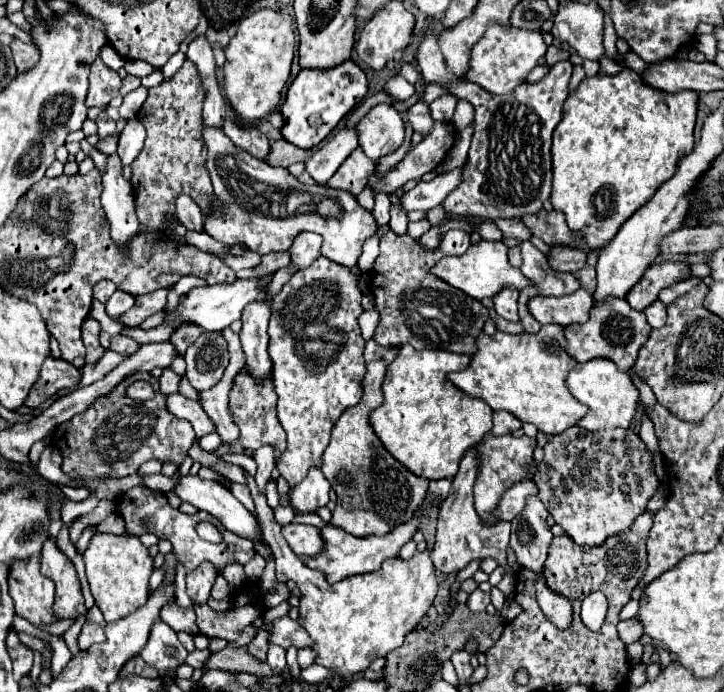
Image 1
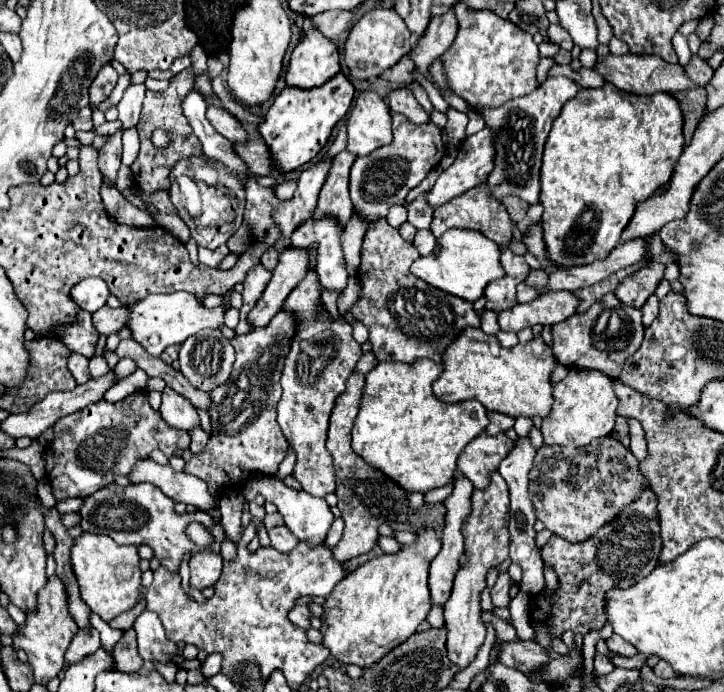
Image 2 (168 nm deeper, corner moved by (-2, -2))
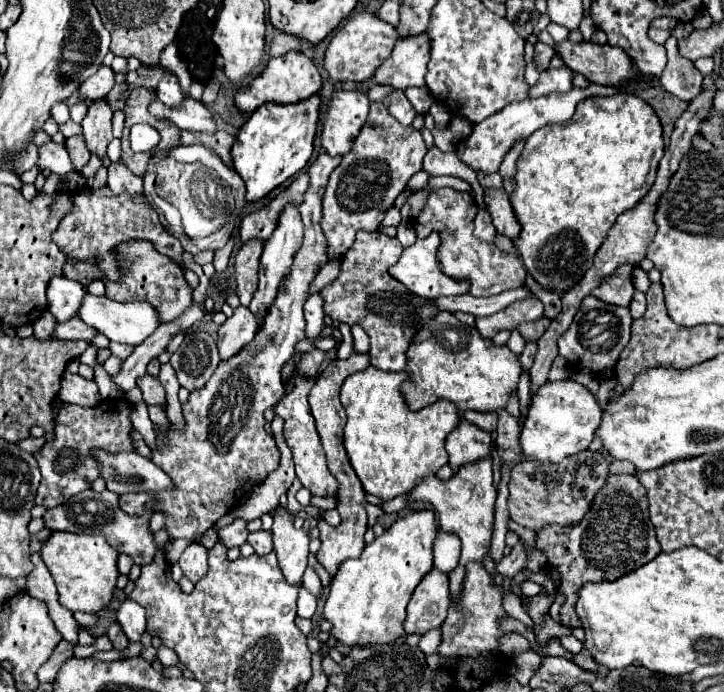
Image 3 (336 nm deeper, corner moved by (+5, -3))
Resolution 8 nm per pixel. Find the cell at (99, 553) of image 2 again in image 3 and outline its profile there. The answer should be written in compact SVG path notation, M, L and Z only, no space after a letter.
M53 531L41 549L41 557L55 579L59 603L69 611L99 613L113 601L113 593L117 589L119 579L119 553L105 541L105 537Z

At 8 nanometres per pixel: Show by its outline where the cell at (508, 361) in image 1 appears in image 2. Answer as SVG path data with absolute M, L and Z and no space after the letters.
M466 328L456 342L444 352L444 370L432 382L432 392L442 402L478 400L486 410L508 416L548 416L552 408L552 384L548 374L558 364L552 350L540 336L528 344L516 344L514 348L502 348L496 336L484 334L480 328Z

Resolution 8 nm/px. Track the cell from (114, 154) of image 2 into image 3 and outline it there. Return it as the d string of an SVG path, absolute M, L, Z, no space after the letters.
M93 101L89 105L89 111L83 119L83 137L87 143L87 149L95 153L99 159L103 159L107 153L107 145L113 139L113 129L111 129L111 115L113 109L103 101Z

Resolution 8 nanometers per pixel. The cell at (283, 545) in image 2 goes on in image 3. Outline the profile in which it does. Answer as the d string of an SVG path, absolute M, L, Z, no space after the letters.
M269 531L249 533L249 543L253 545L257 555L265 555L265 553L271 551L271 533Z

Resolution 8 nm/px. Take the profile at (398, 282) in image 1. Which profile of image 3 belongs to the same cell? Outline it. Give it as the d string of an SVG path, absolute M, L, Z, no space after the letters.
M359 231L357 239L353 243L353 249L349 249L349 253L343 255L343 263L341 263L341 273L339 277L327 285L321 293L325 299L325 313L339 323L347 323L347 325L361 325L365 329L365 333L371 339L371 347L369 347L369 357L371 357L371 365L383 371L403 371L407 365L407 349L413 343L413 337L417 333L417 329L425 323L429 323L441 309L431 301L431 299L423 299L415 293L411 293L401 281L397 281L395 277L389 275L389 267L395 265L399 261L403 253L403 247L397 239L385 235L383 231Z

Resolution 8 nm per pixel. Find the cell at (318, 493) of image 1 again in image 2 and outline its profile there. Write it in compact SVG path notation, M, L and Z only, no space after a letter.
M260 476L260 478L252 480L252 482L248 482L246 488L244 488L244 498L250 502L256 494L260 494L260 496L264 496L264 500L276 504L280 516L284 518L284 526L300 542L308 542L312 546L324 542L324 538L326 538L326 534L328 534L328 530L330 530L330 526L334 522L334 516L330 512L330 506L326 504L326 500L316 498L316 496L310 496L308 492L302 492L302 490L300 492L298 490L292 490L278 476Z

